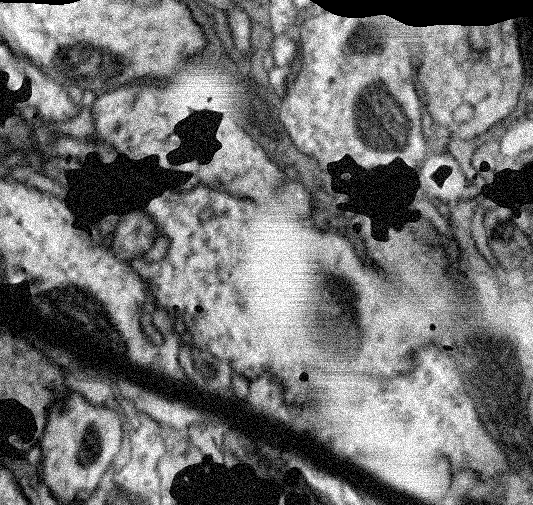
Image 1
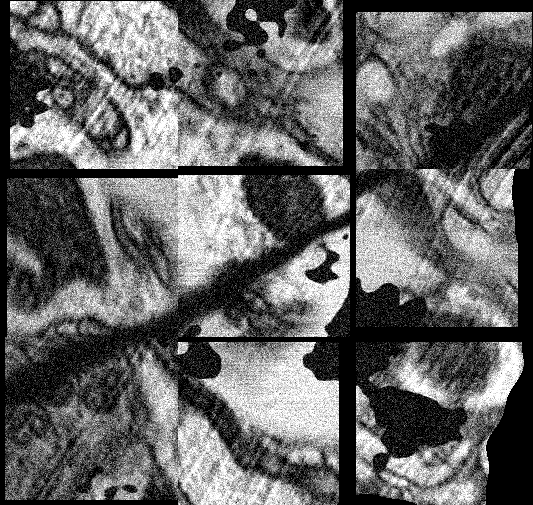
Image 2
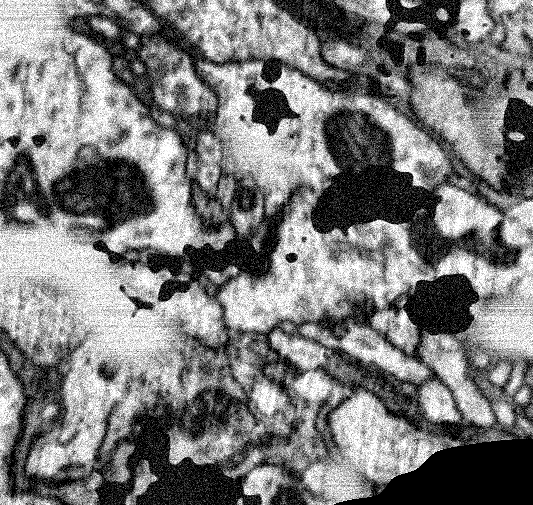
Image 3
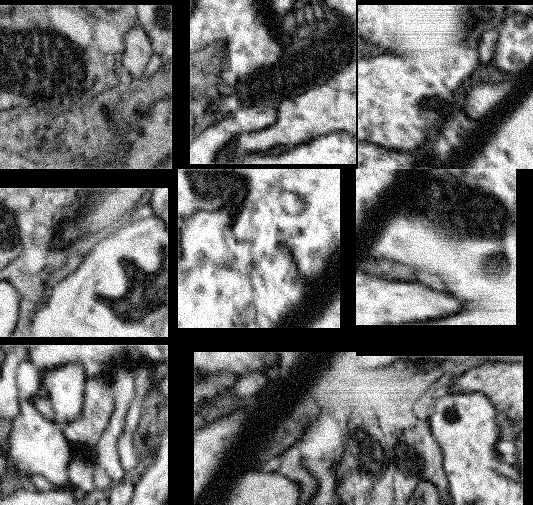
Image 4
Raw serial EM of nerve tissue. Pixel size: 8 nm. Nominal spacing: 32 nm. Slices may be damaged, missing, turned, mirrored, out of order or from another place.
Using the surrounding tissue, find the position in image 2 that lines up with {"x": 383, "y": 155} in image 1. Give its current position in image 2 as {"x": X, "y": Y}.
{"x": 302, "y": 44}

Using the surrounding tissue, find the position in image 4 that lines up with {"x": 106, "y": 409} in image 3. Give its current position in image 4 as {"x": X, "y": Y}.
{"x": 448, "y": 447}

